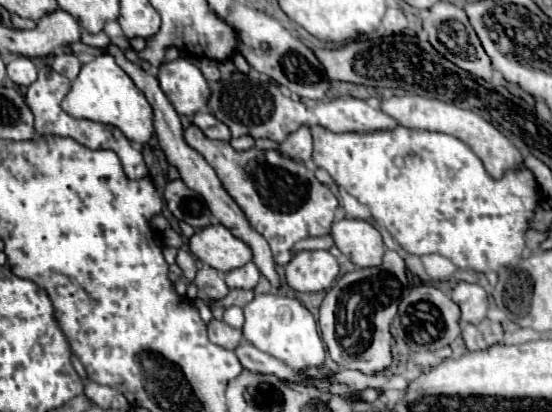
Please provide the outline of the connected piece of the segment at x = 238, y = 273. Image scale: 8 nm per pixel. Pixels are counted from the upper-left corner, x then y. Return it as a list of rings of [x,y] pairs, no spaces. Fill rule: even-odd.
[[[246,263],[240,269],[234,269],[226,275],[226,285],[230,289],[254,289],[260,279],[260,271],[254,263]]]

